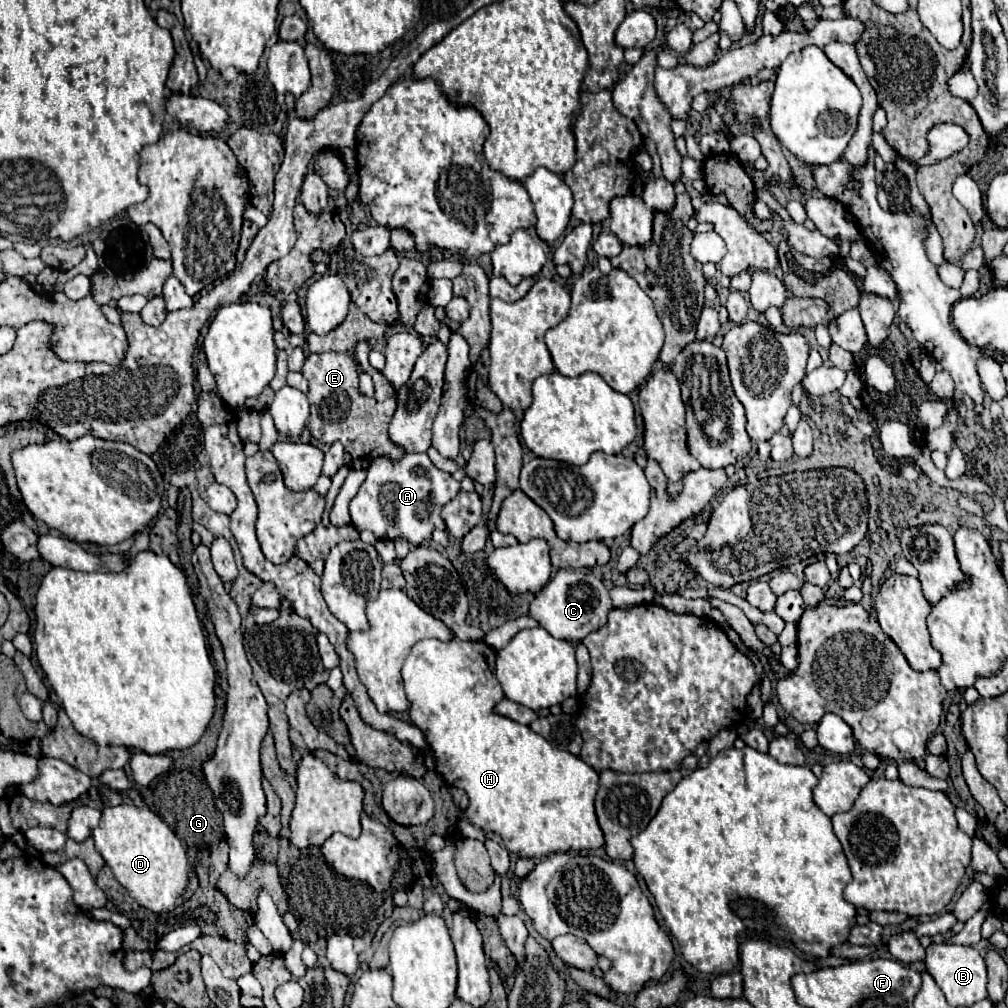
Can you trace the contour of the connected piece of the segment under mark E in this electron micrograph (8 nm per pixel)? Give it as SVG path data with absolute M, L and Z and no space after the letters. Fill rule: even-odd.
M359 342L355 358L351 358L349 354L339 354L339 352L309 354L301 370L301 374L309 382L307 398L313 406L309 424L307 424L309 432L323 444L341 442L345 446L349 468L367 468L371 458L377 458L377 456L389 456L393 460L399 460L405 456L403 448L395 446L387 432L389 420L397 408L397 392L381 372L371 368L367 360L371 350L373 348L369 346L369 342ZM355 362L359 362L363 370L373 378L375 382L373 398L365 398L359 394Z

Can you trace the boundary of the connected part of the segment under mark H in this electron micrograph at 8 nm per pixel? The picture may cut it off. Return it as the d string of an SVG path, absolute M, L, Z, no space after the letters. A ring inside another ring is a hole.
M421 640L417 642L407 660L405 660L405 666L403 666L403 682L405 682L405 692L407 692L407 698L411 700L411 722L415 726L419 726L423 732L425 732L425 738L435 754L435 764L437 764L437 772L443 776L445 782L453 784L453 786L459 786L459 788L465 788L467 796L469 796L469 806L467 806L467 818L471 824L483 828L485 832L495 832L501 836L505 848L521 858L543 858L543 856L549 856L549 854L555 854L555 852L569 852L569 850L595 850L595 848L601 848L605 844L605 838L603 838L603 832L597 824L597 816L595 816L595 794L597 794L597 788L599 788L599 774L589 766L585 764L583 760L579 760L579 756L571 754L571 752L565 752L565 750L555 750L543 736L535 734L529 726L523 726L515 720L509 720L505 716L499 716L499 714L493 714L493 706L495 702L499 702L503 698L503 690L495 678L495 674L489 670L489 664L485 660L485 654L481 654L481 648L487 648L483 642L465 642L465 640L451 640L451 642L441 642L441 640Z

